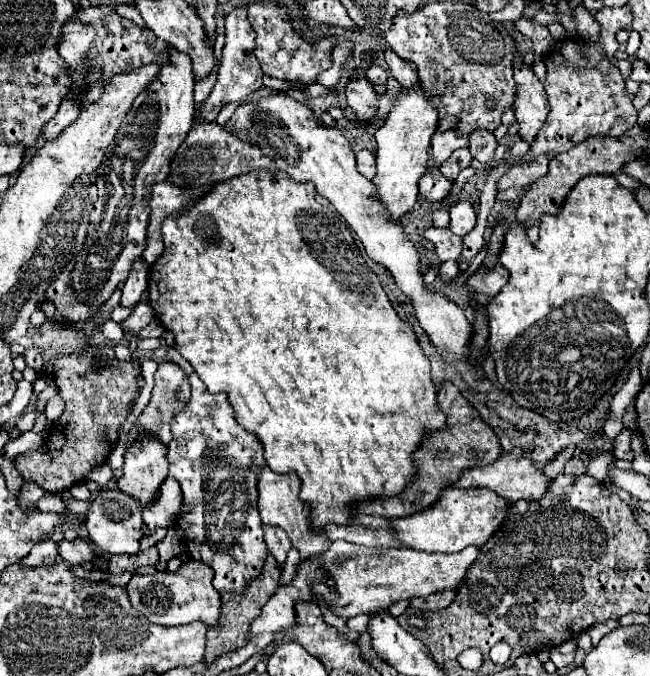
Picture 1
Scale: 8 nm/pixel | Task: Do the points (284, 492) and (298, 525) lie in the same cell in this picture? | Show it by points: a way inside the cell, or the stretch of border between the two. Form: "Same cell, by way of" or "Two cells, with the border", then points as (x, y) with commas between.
Same cell, by way of (287, 509)

